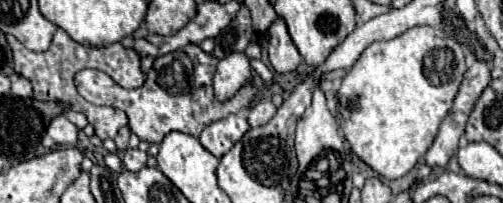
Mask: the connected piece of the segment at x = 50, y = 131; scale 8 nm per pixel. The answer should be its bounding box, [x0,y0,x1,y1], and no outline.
[43,114,77,148]

